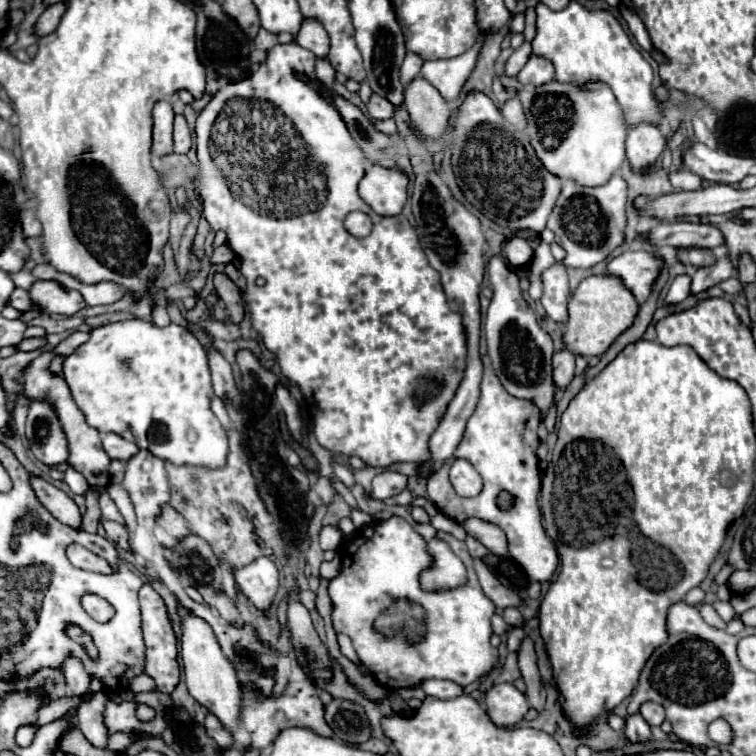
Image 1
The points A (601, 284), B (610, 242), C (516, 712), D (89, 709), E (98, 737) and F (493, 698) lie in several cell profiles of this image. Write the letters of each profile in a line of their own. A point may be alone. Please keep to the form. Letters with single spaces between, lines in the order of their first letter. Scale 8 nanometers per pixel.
A
B
C F
D E

